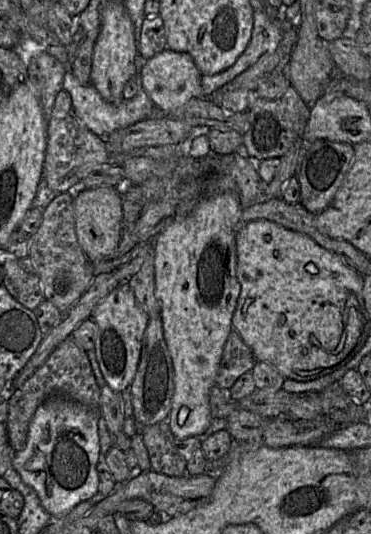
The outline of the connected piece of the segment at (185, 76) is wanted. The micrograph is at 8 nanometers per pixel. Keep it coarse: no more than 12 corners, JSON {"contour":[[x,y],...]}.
{"contour":[[167,48],[141,69],[145,94],[162,111],[205,98],[188,53]]}

